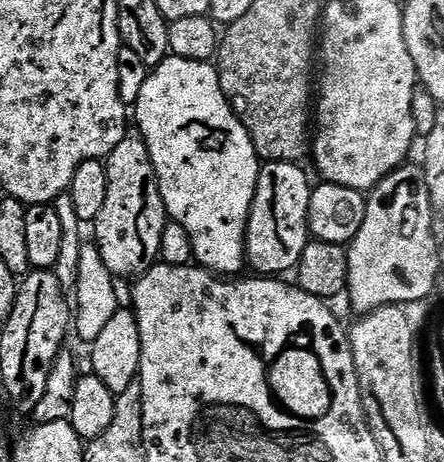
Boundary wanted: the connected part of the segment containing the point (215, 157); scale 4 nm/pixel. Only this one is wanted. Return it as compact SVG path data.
M170 55L160 66L153 68L152 73L147 74L144 81L144 89L140 89L140 97L132 105L132 119L138 122L136 127L137 134L141 135L142 140L148 145L150 160L154 166L154 172L158 178L158 188L160 197L166 206L167 216L173 222L184 225L188 232L188 237L192 239L192 249L194 250L194 263L199 267L204 267L208 271L214 272L219 277L238 277L243 274L244 260L246 257L246 226L248 217L252 209L252 201L256 193L256 181L258 180L258 169L260 160L244 125L238 120L234 110L230 108L230 102L226 99L224 89L220 85L218 68L210 61L192 61L184 57Z

